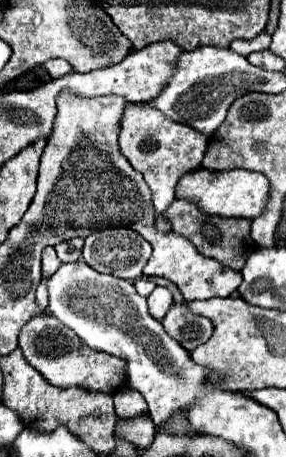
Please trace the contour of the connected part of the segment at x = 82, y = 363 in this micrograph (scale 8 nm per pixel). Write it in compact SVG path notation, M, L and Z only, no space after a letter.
M39 315L27 321L19 333L19 347L29 365L33 365L55 387L83 387L87 391L117 393L127 383L125 361L81 343L81 339L61 325L53 315Z

